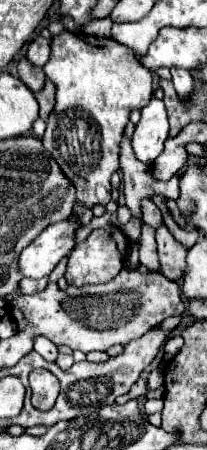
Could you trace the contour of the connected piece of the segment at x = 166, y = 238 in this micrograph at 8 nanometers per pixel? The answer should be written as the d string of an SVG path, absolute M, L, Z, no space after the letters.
M162 224L156 228L158 242L158 258L160 258L160 274L168 280L180 280L186 270L186 248L174 240L168 228Z

